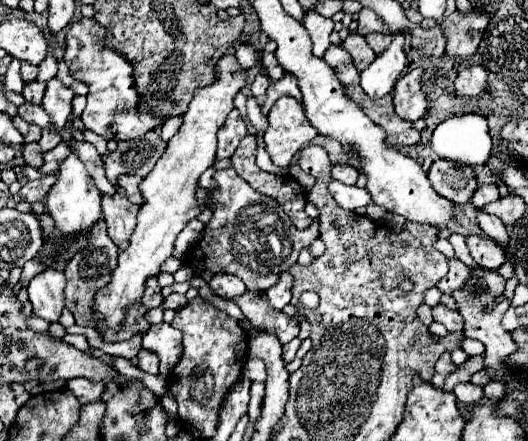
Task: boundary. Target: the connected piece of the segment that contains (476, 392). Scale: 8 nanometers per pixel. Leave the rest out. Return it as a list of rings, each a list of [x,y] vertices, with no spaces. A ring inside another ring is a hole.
[[[459,383],[453,393],[455,393],[457,401],[461,405],[467,405],[467,407],[473,407],[473,405],[483,401],[483,389],[479,385],[473,385],[473,383]]]

